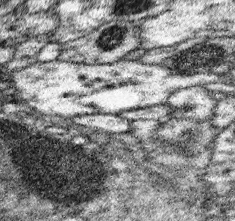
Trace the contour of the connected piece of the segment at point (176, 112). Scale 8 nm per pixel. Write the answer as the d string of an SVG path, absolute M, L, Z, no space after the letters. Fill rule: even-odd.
M204 86L182 87L170 98L169 117L178 119L197 119L206 121L213 116L217 101L212 98L212 91Z

